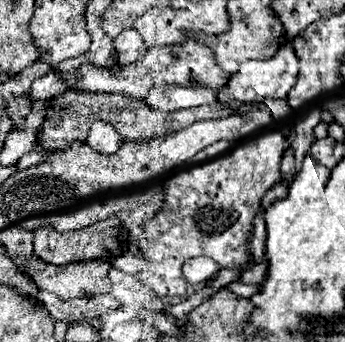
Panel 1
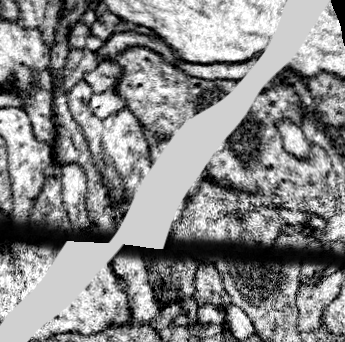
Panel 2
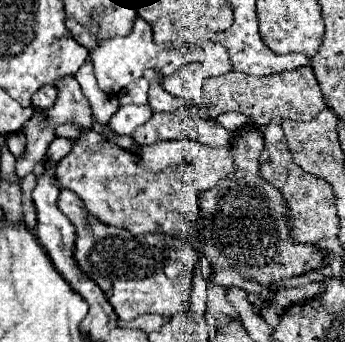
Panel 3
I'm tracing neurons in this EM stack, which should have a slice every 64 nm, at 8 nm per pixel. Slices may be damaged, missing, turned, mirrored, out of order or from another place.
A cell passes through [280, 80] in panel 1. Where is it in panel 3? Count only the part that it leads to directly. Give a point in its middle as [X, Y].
[118, 62]

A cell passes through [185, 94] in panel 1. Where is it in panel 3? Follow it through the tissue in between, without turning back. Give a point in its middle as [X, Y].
[124, 122]

